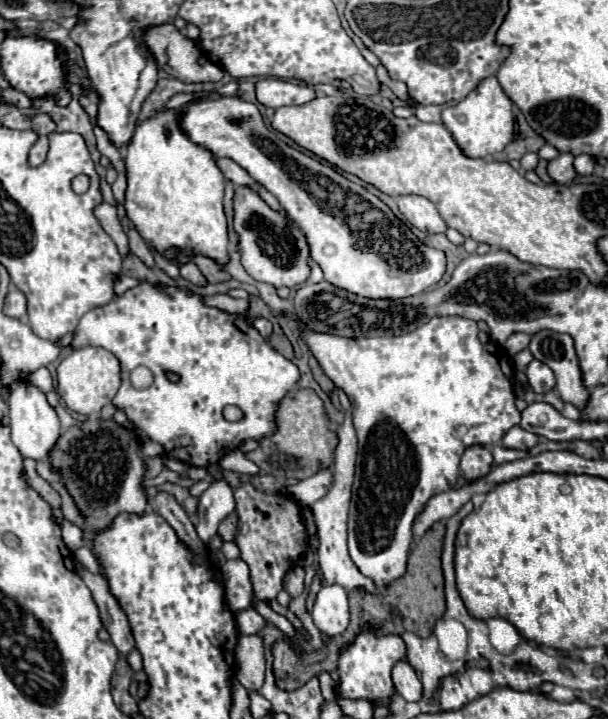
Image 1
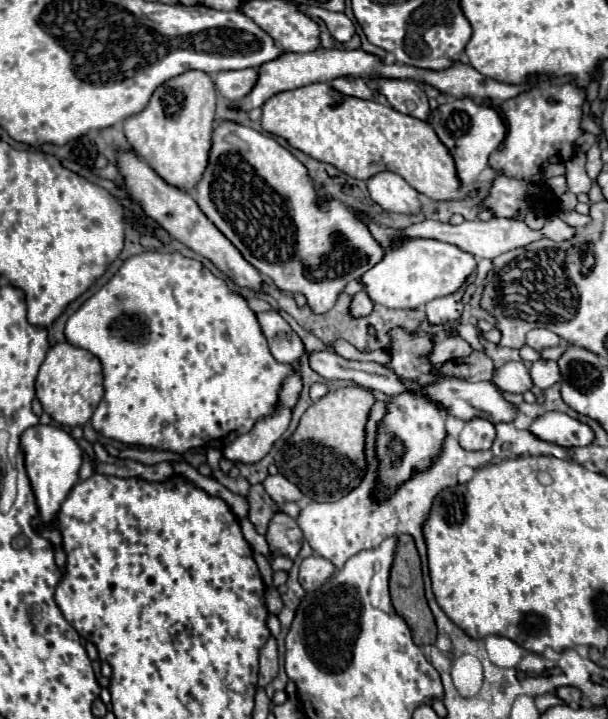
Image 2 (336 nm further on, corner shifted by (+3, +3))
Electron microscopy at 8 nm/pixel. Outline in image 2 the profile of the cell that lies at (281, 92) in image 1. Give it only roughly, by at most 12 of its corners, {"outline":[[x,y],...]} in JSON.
{"outline":[[255,69],[219,71],[215,87],[239,101],[257,79]]}

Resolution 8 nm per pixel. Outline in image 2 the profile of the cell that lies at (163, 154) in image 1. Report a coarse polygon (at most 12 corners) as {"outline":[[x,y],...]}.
{"outline":[[205,71],[159,85],[123,123],[175,187],[199,183],[217,91]]}

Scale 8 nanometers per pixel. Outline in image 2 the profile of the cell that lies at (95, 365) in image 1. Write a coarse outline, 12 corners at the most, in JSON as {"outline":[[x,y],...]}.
{"outline":[[67,341],[35,391],[59,425],[85,425],[103,397],[101,363]]}

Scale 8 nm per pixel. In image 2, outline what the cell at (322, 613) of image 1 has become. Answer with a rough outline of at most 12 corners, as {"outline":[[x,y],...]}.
{"outline":[[319,555],[301,561],[299,583],[305,591],[333,575],[331,561]]}

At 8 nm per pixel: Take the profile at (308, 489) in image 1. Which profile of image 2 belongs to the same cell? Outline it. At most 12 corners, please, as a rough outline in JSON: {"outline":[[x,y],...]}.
{"outline":[[267,475],[263,487],[277,505],[299,501],[301,491],[283,475]]}

